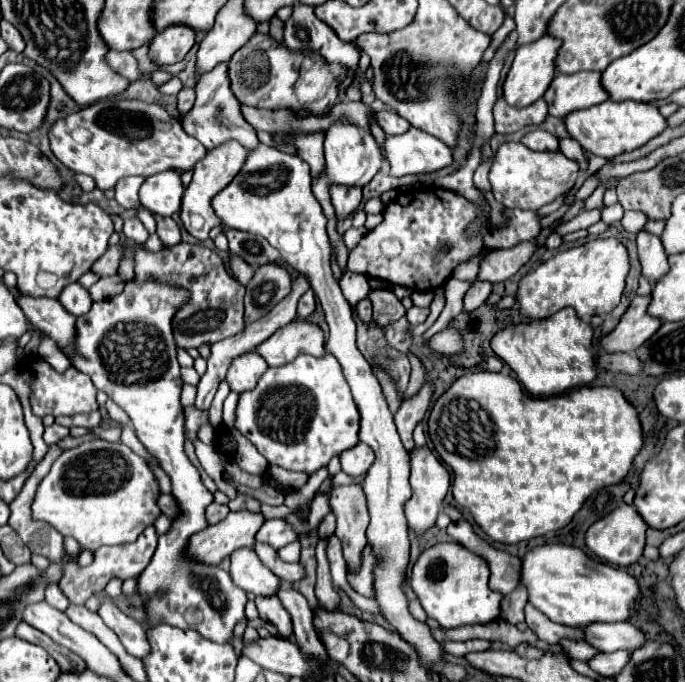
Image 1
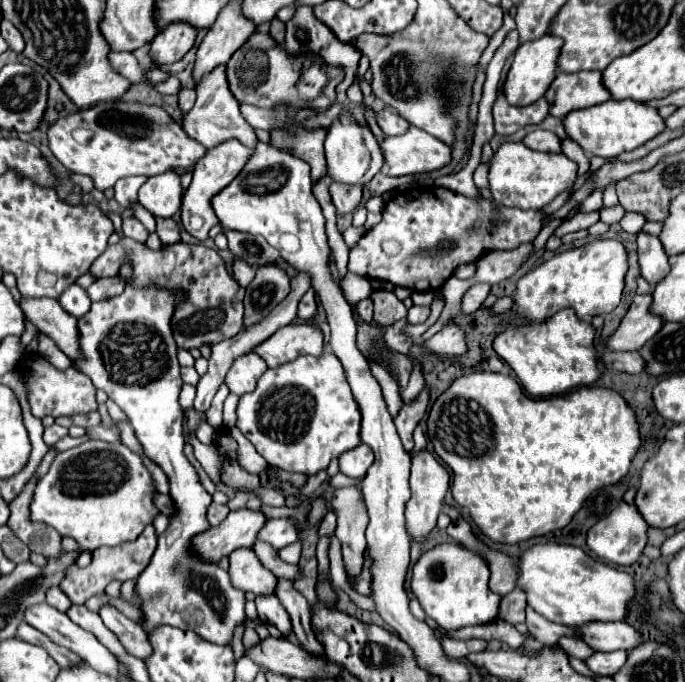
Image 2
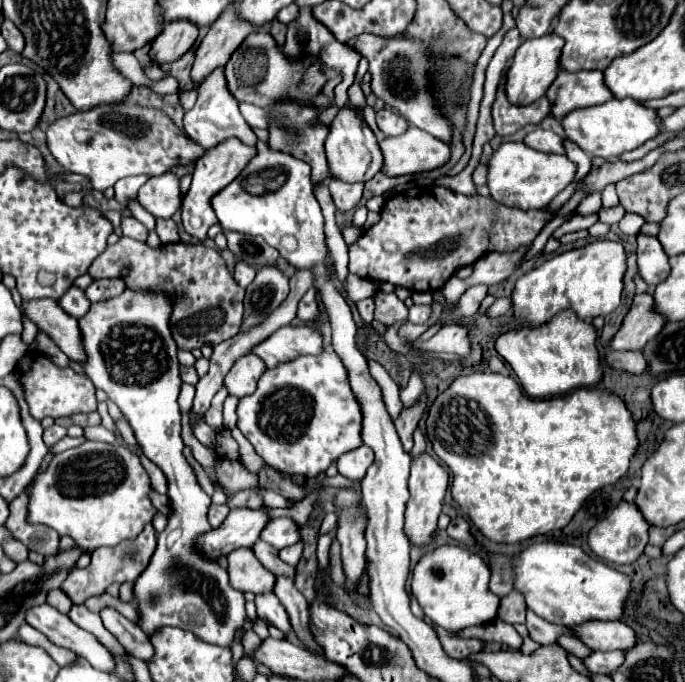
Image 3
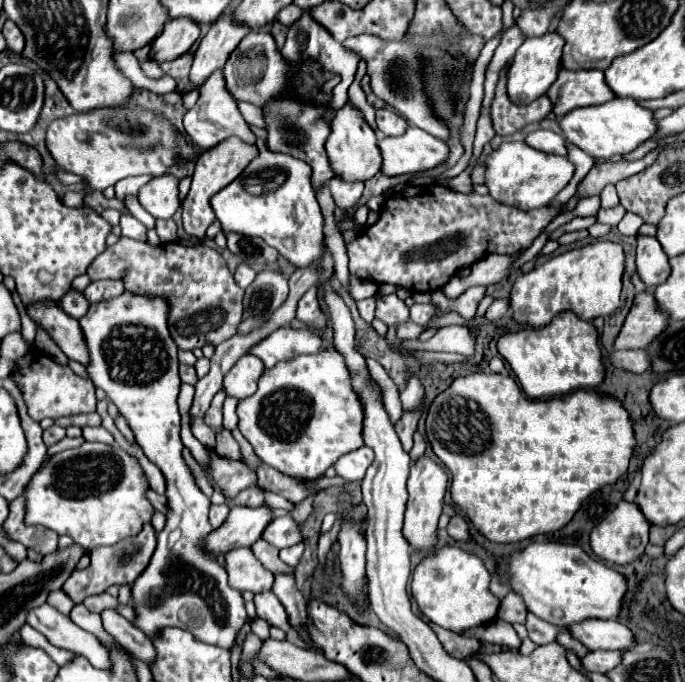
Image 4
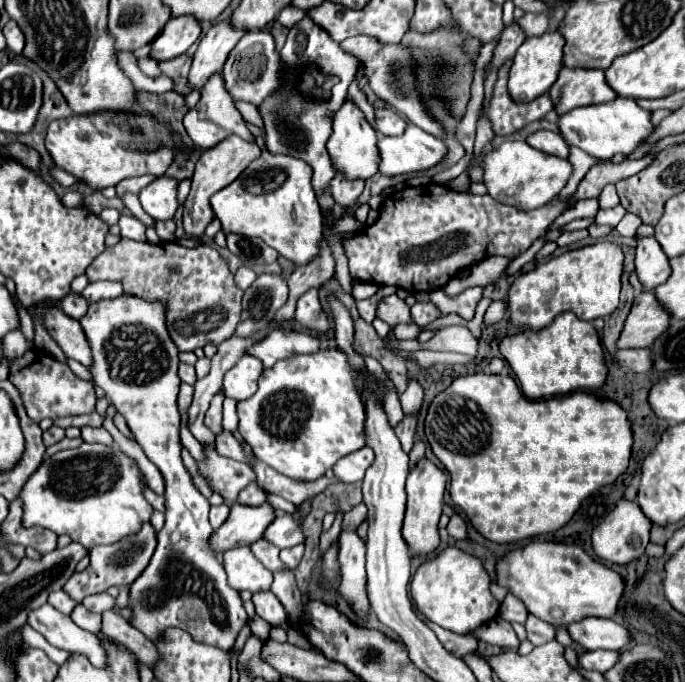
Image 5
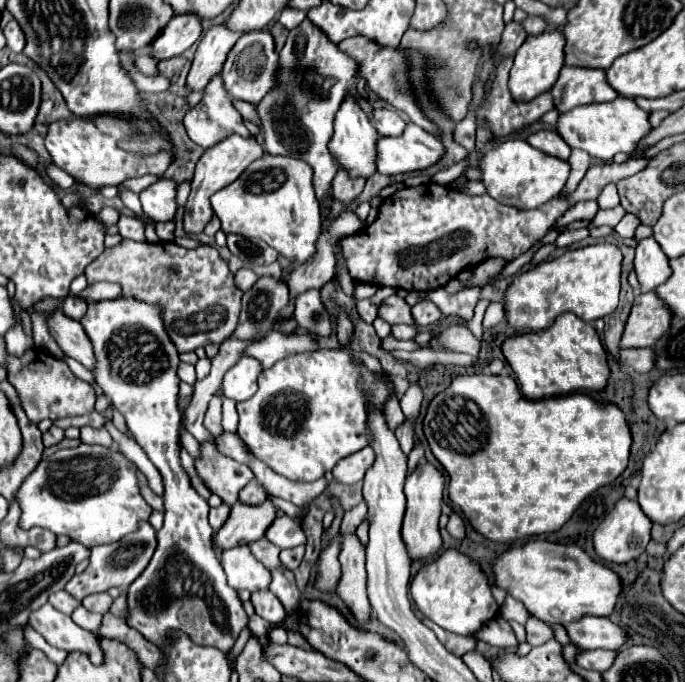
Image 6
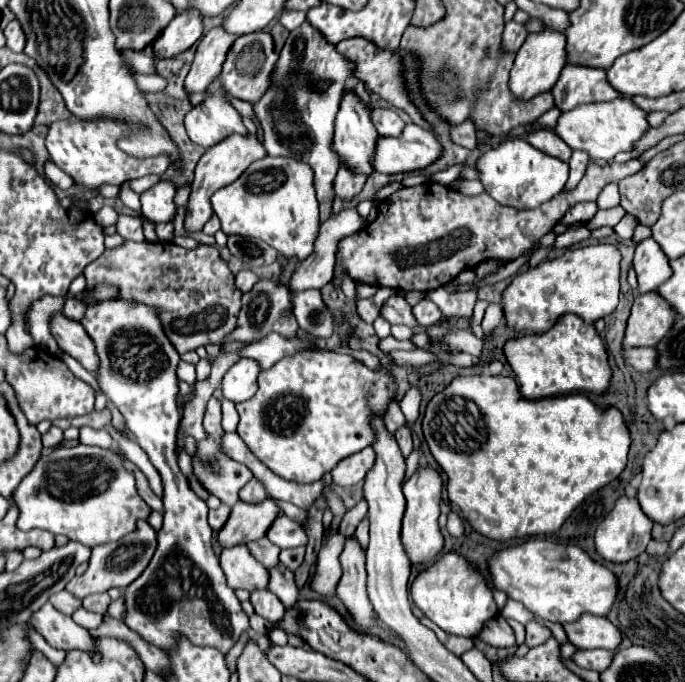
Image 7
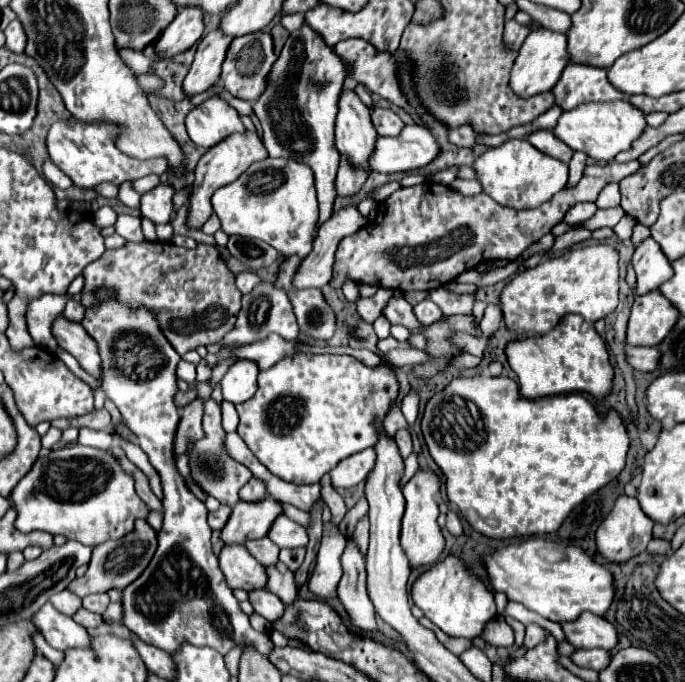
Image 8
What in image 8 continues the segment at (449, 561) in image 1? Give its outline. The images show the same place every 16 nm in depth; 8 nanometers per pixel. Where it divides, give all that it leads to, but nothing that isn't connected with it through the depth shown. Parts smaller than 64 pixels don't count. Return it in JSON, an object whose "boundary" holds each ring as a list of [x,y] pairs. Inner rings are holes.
{"boundary":[[[454,556],[440,560],[440,564],[434,564],[414,582],[412,602],[424,612],[428,620],[432,620],[444,634],[452,638],[474,640],[482,634],[486,622],[496,616],[492,592],[478,578],[474,578]]]}

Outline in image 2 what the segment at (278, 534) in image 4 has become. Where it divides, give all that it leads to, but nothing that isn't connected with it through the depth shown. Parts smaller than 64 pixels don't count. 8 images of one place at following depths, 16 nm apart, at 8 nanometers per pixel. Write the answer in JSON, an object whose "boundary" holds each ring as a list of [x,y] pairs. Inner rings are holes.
{"boundary":[[[276,518],[276,520],[266,522],[266,526],[260,530],[258,540],[264,540],[264,542],[268,542],[280,550],[288,544],[298,542],[300,534],[298,534],[298,530],[290,518]]]}

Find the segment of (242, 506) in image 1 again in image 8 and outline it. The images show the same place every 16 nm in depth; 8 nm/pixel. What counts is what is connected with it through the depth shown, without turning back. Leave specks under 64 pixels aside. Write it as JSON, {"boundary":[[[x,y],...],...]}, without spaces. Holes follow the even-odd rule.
{"boundary":[[[250,478],[250,482],[240,490],[240,498],[248,500],[248,502],[256,502],[262,500],[266,496],[266,484],[260,478]]]}

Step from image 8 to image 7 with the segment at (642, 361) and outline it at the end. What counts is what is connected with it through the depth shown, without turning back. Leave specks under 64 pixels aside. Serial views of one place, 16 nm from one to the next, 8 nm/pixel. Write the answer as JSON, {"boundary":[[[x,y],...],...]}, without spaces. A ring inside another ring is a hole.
{"boundary":[[[626,348],[626,364],[638,372],[650,372],[656,368],[656,348]]]}

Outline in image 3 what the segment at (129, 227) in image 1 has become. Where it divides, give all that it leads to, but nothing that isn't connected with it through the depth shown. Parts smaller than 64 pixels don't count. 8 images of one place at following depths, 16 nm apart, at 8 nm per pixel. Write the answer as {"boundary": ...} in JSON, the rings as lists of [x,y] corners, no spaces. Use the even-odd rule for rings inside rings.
{"boundary":[[[122,216],[122,224],[120,226],[122,226],[122,236],[128,236],[128,238],[134,238],[134,240],[140,240],[140,242],[146,242],[148,230],[134,216]]]}

